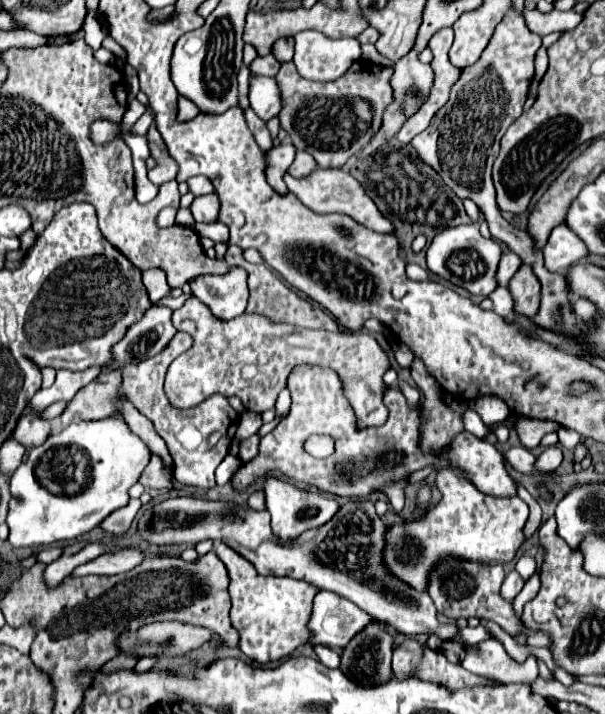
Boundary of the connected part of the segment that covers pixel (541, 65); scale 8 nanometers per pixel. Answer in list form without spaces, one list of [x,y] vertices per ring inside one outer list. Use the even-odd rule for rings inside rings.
[[[542,46],[536,54],[536,80],[540,80],[544,76],[546,68],[548,68],[548,56],[546,56],[546,48]]]

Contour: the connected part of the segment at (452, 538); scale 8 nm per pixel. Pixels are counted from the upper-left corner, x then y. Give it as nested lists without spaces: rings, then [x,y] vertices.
[[[450,468],[448,472],[444,470],[436,476],[436,488],[442,494],[440,502],[432,504],[414,520],[386,526],[384,532],[384,566],[388,566],[392,576],[404,580],[404,584],[420,592],[426,592],[432,566],[438,566],[446,558],[460,558],[480,564],[510,562],[524,542],[522,528],[528,520],[528,506],[518,496],[496,498],[482,494],[472,482],[462,480],[458,472]]]

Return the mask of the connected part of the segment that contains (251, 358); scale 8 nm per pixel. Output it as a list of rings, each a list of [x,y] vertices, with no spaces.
[[[194,296],[174,312],[172,322],[176,330],[184,330],[194,338],[194,346],[178,356],[166,374],[166,396],[178,408],[192,408],[220,392],[224,396],[238,396],[246,410],[262,414],[274,408],[294,366],[318,364],[336,370],[344,380],[344,394],[358,416],[360,428],[382,426],[388,420],[388,408],[382,402],[382,374],[390,368],[390,362],[376,338],[368,336],[368,332],[342,334],[308,330],[248,312],[232,320],[220,320]]]

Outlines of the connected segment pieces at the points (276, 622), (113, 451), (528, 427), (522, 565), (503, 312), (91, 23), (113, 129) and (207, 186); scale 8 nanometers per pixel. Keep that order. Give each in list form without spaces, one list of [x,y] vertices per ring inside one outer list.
[[[214,542],[214,552],[230,572],[230,618],[232,626],[240,632],[240,650],[250,660],[258,664],[278,662],[308,642],[312,636],[308,634],[308,618],[312,616],[314,594],[320,592],[318,586],[300,582],[296,578],[260,576],[248,560],[240,558],[240,554],[224,546],[224,542]]]
[[[104,418],[96,422],[74,422],[72,426],[52,432],[48,440],[36,446],[28,462],[20,464],[10,482],[10,510],[6,524],[10,528],[8,542],[14,548],[44,548],[54,542],[78,538],[96,528],[108,514],[124,508],[130,500],[128,490],[134,486],[142,470],[150,462],[150,448],[136,436],[122,418]]]
[[[516,416],[514,428],[518,432],[518,438],[520,438],[522,446],[536,448],[544,434],[556,432],[560,426],[556,422],[548,422],[548,420],[532,420],[532,418],[524,418],[524,416]]]
[[[522,556],[522,558],[518,560],[518,564],[516,564],[516,570],[528,580],[528,578],[536,572],[536,560],[534,560],[532,556]]]
[[[498,286],[490,296],[488,296],[492,302],[494,302],[494,312],[502,318],[514,318],[514,300],[510,296],[510,292],[504,288],[504,286]]]
[[[92,10],[88,12],[86,20],[84,20],[84,42],[92,48],[92,50],[98,50],[102,40],[104,40],[104,28],[102,28],[102,18],[100,18],[100,12],[98,10]]]
[[[98,120],[98,122],[94,122],[90,130],[92,130],[92,140],[98,142],[98,144],[110,142],[110,140],[114,138],[114,134],[120,134],[120,136],[122,136],[122,132],[120,132],[120,124],[116,126],[116,124],[108,122],[108,120]]]
[[[194,176],[192,180],[188,180],[188,186],[190,186],[190,192],[196,194],[196,196],[204,196],[204,194],[214,194],[214,186],[204,178],[204,176]]]

